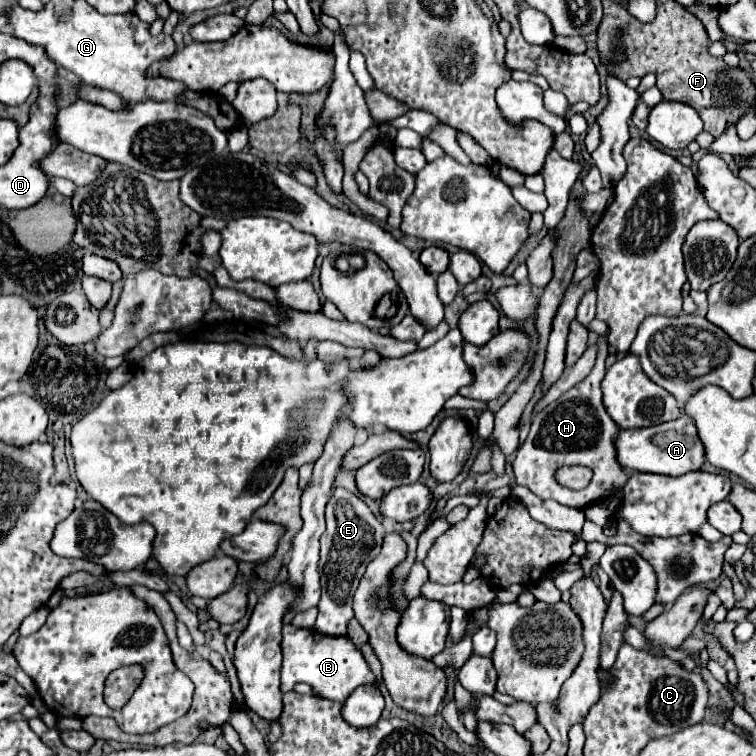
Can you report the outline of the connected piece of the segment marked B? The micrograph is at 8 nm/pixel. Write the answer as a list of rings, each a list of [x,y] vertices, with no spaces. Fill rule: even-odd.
[[[286,624],[282,630],[282,678],[280,678],[280,690],[290,692],[294,684],[306,682],[314,688],[316,696],[328,696],[332,700],[344,702],[354,688],[362,684],[374,684],[376,676],[366,664],[362,652],[354,646],[354,642],[348,636],[324,636],[316,630],[308,628],[296,628],[292,624]]]

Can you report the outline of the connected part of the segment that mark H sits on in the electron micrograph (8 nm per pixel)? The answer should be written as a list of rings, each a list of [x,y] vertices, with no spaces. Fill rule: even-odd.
[[[600,336],[596,346],[598,358],[588,378],[576,384],[576,388],[568,390],[564,396],[560,396],[560,400],[548,404],[548,408],[544,408],[544,412],[540,412],[540,416],[532,420],[526,446],[522,444],[518,448],[516,458],[512,462],[518,486],[526,486],[538,498],[544,500],[552,498],[560,504],[574,508],[586,508],[588,504],[598,502],[606,490],[622,488],[628,480],[628,474],[620,468],[620,464],[616,464],[616,454],[612,448],[612,436],[616,436],[618,428],[602,404],[600,382],[606,372],[604,368],[604,360],[608,356],[606,336]],[[560,466],[590,466],[594,476],[586,488],[570,490],[556,482],[556,470]]]

